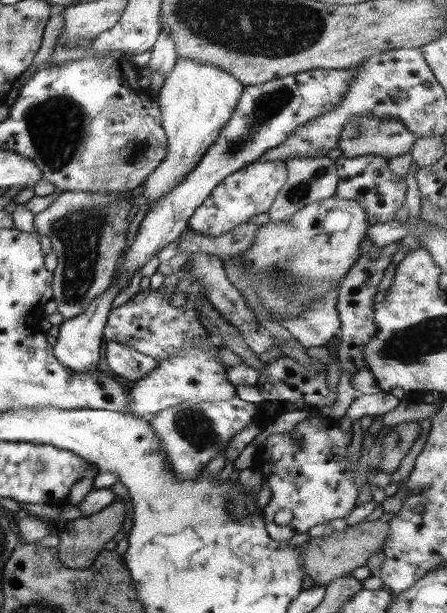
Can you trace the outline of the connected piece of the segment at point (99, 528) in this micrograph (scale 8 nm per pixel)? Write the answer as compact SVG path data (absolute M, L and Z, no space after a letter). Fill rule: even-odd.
M117 499L106 508L90 516L82 516L65 523L65 530L61 534L61 542L56 548L63 566L70 569L91 569L96 557L105 549L106 543L112 540L122 528L126 518L126 501Z

